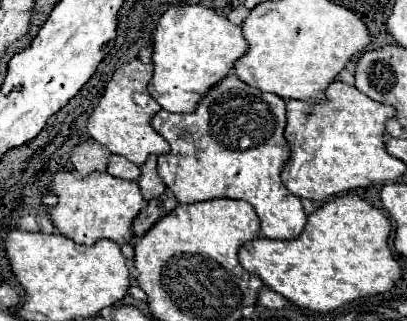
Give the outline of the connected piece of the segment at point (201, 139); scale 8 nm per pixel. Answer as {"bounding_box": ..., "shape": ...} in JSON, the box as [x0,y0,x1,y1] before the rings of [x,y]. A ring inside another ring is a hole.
{"bounding_box":[151,75,307,239],"shape":[[[227,75],[225,81],[213,85],[207,91],[207,97],[199,101],[195,113],[167,113],[159,111],[151,119],[153,129],[169,143],[171,151],[159,155],[157,173],[163,183],[173,191],[179,203],[197,203],[215,197],[243,199],[253,205],[257,217],[261,219],[261,235],[269,239],[291,239],[297,237],[307,221],[303,213],[299,197],[287,191],[281,183],[279,171],[289,157],[289,147],[283,139],[285,129],[285,101],[275,93],[263,93],[247,83],[243,83],[237,75]]]}

